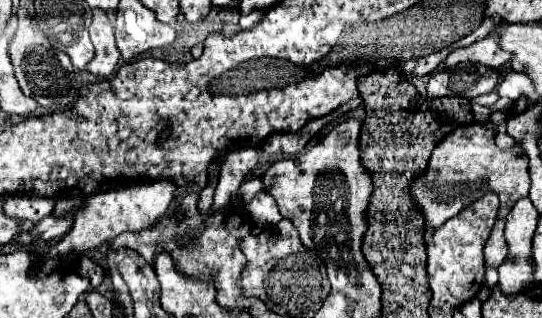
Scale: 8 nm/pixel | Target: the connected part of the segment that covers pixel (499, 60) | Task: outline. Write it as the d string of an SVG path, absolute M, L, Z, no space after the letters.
M490 35L482 41L476 41L468 47L460 47L460 49L454 49L444 67L454 67L458 63L464 63L464 61L470 61L470 63L482 63L482 65L488 65L488 67L502 67L506 65L512 57L512 53L500 49L500 37L498 35Z

